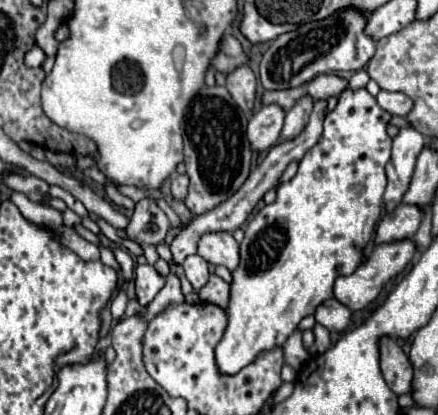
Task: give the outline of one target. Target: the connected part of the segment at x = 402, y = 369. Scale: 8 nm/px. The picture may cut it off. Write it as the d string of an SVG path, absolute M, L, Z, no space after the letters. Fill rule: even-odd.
M392 337L380 339L380 371L396 395L412 391L412 365Z

